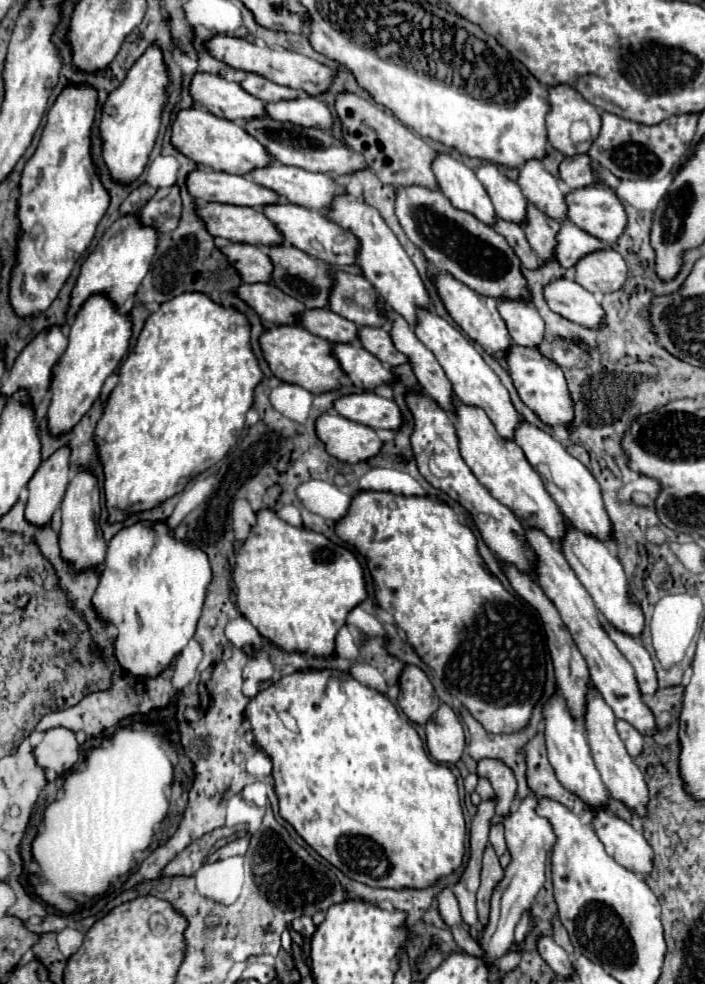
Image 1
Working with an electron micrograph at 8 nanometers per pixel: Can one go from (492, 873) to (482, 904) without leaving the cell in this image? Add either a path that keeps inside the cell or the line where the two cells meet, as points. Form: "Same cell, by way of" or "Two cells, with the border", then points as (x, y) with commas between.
Same cell, by way of (486, 889)

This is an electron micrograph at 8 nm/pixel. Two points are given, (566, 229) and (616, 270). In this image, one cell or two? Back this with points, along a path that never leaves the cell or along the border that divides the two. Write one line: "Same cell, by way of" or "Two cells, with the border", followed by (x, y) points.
Two cells, with the border (572, 271), (575, 267), (575, 264), (578, 264), (578, 261), (580, 259), (583, 259), (583, 256), (590, 255), (591, 252), (605, 250), (606, 247)

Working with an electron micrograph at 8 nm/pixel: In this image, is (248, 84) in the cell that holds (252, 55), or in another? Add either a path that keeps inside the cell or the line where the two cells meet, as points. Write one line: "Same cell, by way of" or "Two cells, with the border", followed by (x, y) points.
Two cells, with the border (247, 72), (259, 74), (259, 76), (263, 76), (263, 78), (267, 78), (267, 80), (271, 80), (271, 82), (276, 84)

